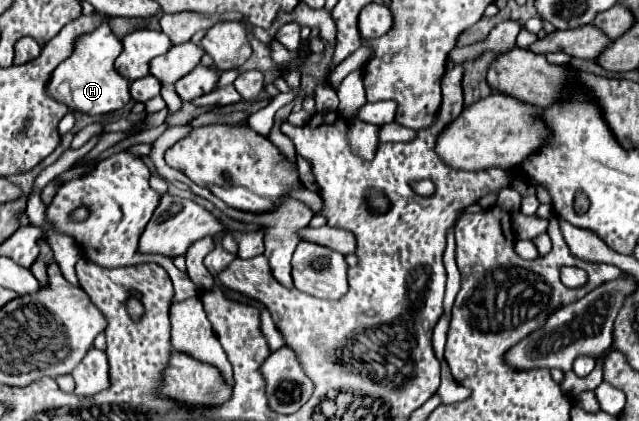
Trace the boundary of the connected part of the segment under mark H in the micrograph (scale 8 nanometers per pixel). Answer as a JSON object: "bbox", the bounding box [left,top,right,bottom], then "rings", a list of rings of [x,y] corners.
{"bbox":[45,17,131,115],"rings":[[[103,17],[101,25],[95,31],[79,35],[79,39],[75,39],[73,53],[51,73],[51,79],[45,87],[47,95],[53,97],[55,101],[65,103],[71,111],[87,115],[103,115],[119,111],[131,99],[129,81],[121,77],[113,67],[113,61],[117,59],[121,49],[123,49],[121,41],[109,29],[109,19]]]}

